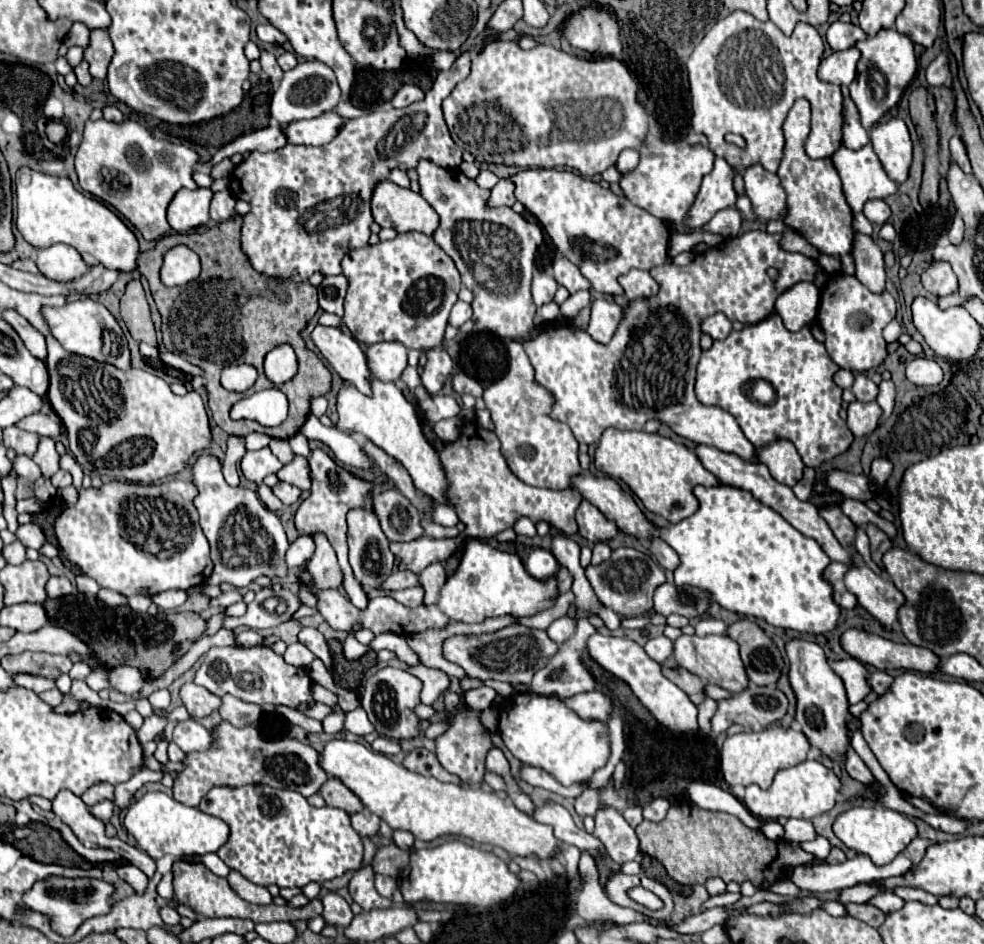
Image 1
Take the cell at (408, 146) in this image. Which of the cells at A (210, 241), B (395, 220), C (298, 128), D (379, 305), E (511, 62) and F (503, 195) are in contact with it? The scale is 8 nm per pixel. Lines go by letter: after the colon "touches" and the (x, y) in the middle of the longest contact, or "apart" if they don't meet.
A: touches (254, 268)
B: touches (371, 197)
C: touches (319, 143)
D: touches (347, 253)
E: touches (447, 96)
F: apart

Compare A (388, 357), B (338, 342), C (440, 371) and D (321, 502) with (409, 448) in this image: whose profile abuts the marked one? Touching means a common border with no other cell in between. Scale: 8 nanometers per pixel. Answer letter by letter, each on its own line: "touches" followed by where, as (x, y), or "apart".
A: touches (385, 381)
B: touches (359, 390)
C: apart
D: apart

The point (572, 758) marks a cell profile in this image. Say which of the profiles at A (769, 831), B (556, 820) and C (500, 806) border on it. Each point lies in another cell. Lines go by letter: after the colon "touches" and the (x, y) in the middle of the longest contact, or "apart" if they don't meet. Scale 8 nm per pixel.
A: apart
B: apart
C: apart

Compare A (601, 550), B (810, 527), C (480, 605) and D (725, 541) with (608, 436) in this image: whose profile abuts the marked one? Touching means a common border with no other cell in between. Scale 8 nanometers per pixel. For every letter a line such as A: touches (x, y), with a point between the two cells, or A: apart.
A: apart
B: touches (701, 462)
C: apart
D: touches (690, 514)

